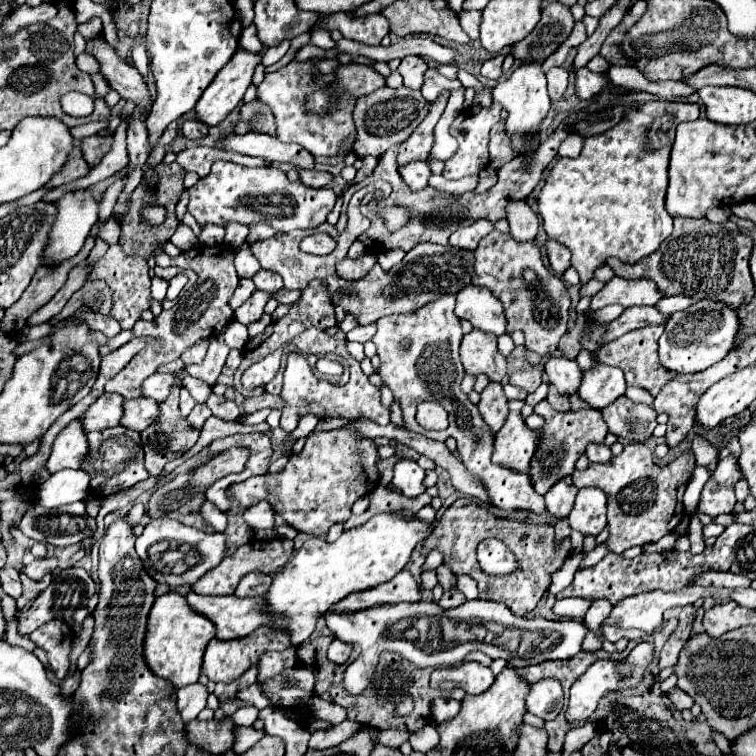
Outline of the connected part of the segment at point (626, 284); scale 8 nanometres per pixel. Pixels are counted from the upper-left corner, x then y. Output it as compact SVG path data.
M614 276L604 284L604 288L596 296L592 296L590 308L598 310L606 304L622 304L624 308L638 304L654 306L660 298L662 294L658 292L652 280L624 280Z

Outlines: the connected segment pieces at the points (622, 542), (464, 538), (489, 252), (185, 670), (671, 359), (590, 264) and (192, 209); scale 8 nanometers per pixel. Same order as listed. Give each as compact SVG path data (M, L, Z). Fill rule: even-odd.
M626 444L624 452L606 464L590 464L586 470L574 470L572 482L576 488L598 486L608 496L608 546L620 554L630 546L644 546L658 542L662 536L674 532L682 520L682 496L696 468L692 450L684 450L666 466L654 462L654 454L646 444Z
M458 498L450 508L446 508L438 526L428 536L428 540L422 544L422 550L424 554L438 550L444 558L444 564L454 574L470 574L478 582L480 598L492 598L492 600L504 602L512 610L512 614L524 616L534 610L542 594L548 590L552 582L552 574L566 562L572 548L570 548L570 538L556 542L552 524L530 524L526 520L498 518L490 514L488 508L478 506L466 498ZM486 538L500 538L512 548L512 552L520 560L518 574L488 576L480 570L480 564L476 560L476 546L480 540L486 540Z
M492 230L486 238L480 240L476 248L476 264L472 284L486 286L500 302L508 318L508 332L522 330L526 334L526 348L544 356L552 354L558 348L558 340L568 330L568 312L570 312L570 294L564 282L548 272L542 262L540 250L534 242L514 242L510 234L500 234Z
M168 592L158 596L148 616L148 632L144 640L146 662L154 674L170 680L176 688L194 684L200 678L202 656L214 634L216 626L212 626L204 614L194 614L188 602L184 602L184 594Z
M700 300L688 306L686 310L674 312L668 318L666 330L658 340L660 362L664 368L674 370L678 374L692 374L706 370L708 366L720 362L734 348L738 332L740 332L740 318L736 308L724 306L724 302Z
M670 100L644 102L636 110L630 110L622 118L622 122L616 124L614 128L598 136L586 138L584 150L578 158L558 158L558 162L552 166L546 186L538 194L538 212L542 216L548 238L562 242L574 254L574 268L580 274L580 283L588 282L594 270L602 266L606 258L616 256L624 264L636 264L640 258L652 254L670 236L672 216L664 208L664 196L668 186L668 158L674 142L674 130L668 130L668 126L664 126L658 132L658 128L654 130L654 126L672 120L672 128L676 128L684 120L696 120L698 110L700 110L698 104L690 102L670 102Z
M216 162L206 178L200 178L198 184L188 188L188 194L188 212L200 226L226 226L230 222L250 226L264 222L276 232L316 228L336 204L336 194L330 188L316 190L300 182L290 182L280 168L246 168L232 162Z

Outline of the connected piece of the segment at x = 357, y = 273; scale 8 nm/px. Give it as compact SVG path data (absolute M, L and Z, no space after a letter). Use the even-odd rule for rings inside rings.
M366 252L362 254L360 258L344 258L338 266L336 266L336 272L340 278L346 278L346 280L358 280L362 276L366 276L370 272L370 268L376 264L376 256L372 252Z

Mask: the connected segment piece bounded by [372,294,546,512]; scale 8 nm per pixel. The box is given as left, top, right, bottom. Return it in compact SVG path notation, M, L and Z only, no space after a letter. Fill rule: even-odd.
M446 294L412 314L392 314L380 318L380 322L376 322L378 332L372 338L372 342L378 348L378 356L382 360L380 376L384 384L390 386L394 398L400 402L404 414L404 426L408 430L420 432L440 442L444 442L448 436L456 438L458 454L464 466L482 486L486 486L492 504L508 512L516 508L542 512L546 508L544 496L532 490L532 478L528 478L526 472L508 470L506 466L496 466L492 462L494 434L488 434L488 426L484 426L484 418L480 418L478 406L472 404L468 396L460 390L464 378L464 368L458 354L462 328L460 328L460 320L454 314L454 304L456 298L452 294ZM404 342L408 342L408 346L404 346ZM426 400L438 402L448 412L450 426L446 430L430 432L416 422L416 408L420 402Z

